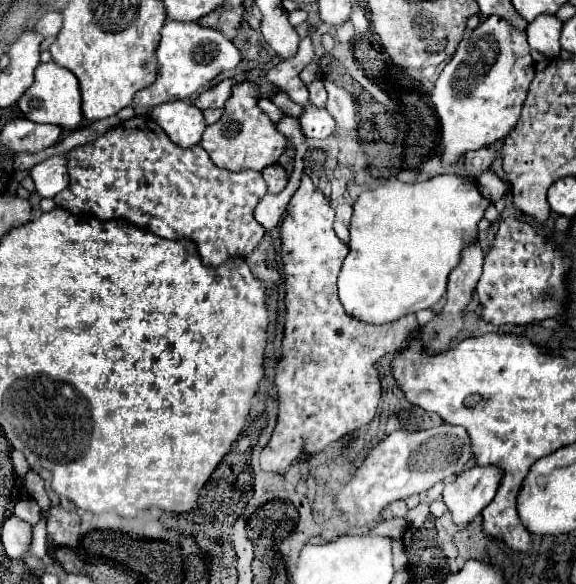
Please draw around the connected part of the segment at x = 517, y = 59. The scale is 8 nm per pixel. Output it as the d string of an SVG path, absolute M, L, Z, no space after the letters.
M488 17L470 33L468 41L464 37L444 69L442 91L438 87L430 91L430 101L440 121L442 163L454 165L468 151L488 147L508 137L508 131L512 131L520 119L520 109L532 79L534 61L530 57L526 31L512 27L504 17Z

